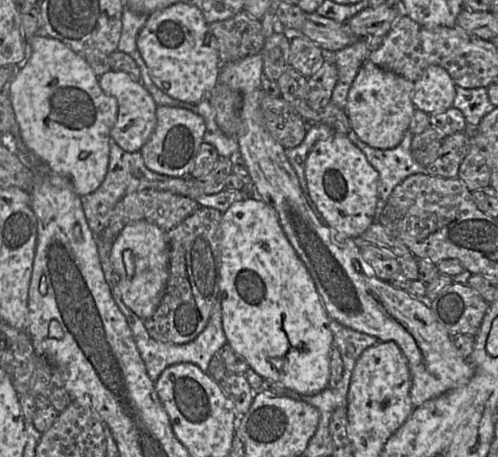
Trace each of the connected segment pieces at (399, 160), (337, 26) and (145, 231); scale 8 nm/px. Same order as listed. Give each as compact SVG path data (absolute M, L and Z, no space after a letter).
M410 127L399 145L392 149L378 149L363 142L352 129L347 134L366 156L369 163L379 173L379 198L386 203L394 188L408 176L418 173L429 174L426 167L419 164L411 153L413 134Z
M305 13L302 34L322 50L338 51L358 41L346 22L336 22L315 13Z
M150 221L131 222L113 241L109 257L124 304L143 320L151 317L163 298L169 278L167 233Z

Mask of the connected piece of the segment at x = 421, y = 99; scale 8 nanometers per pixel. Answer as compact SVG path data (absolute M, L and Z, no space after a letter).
M429 65L422 76L414 81L412 92L412 102L416 109L420 109L427 114L441 113L453 106L456 95L456 85L449 73L439 65Z

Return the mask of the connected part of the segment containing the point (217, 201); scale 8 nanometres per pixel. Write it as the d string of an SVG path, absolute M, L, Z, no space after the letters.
M112 138L110 141L110 155L107 174L101 185L92 193L81 196L84 214L90 229L95 236L101 236L108 226L109 218L117 203L126 195L142 189L166 190L194 199L200 206L215 208L224 213L233 203L249 199L242 190L224 189L217 194L202 194L193 186L191 180L185 177L171 177L150 170L144 163L140 151L127 152Z

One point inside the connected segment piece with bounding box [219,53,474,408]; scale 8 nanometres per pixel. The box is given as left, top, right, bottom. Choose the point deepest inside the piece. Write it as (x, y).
(352, 295)

